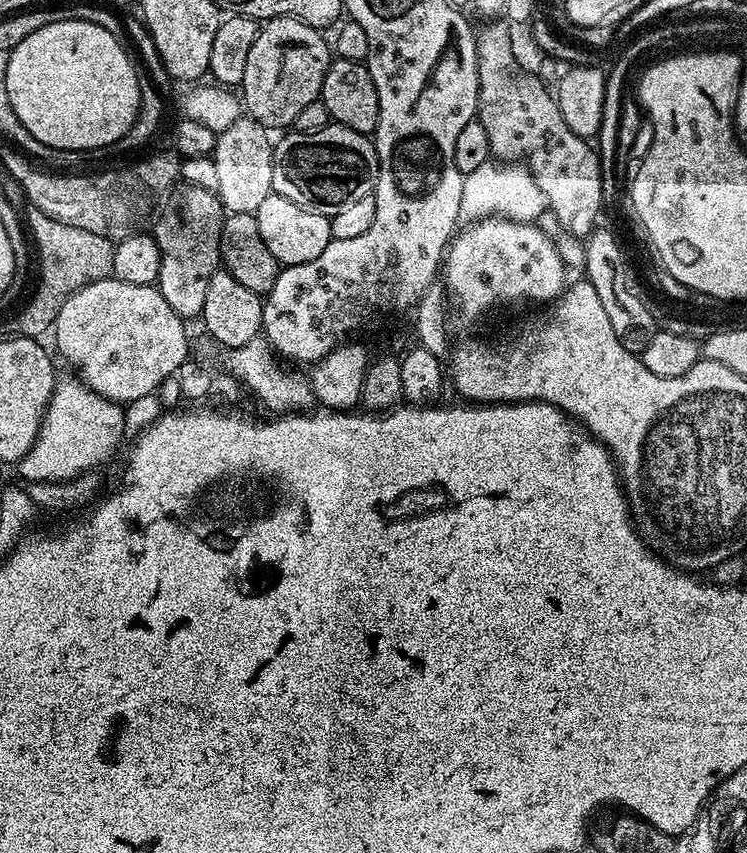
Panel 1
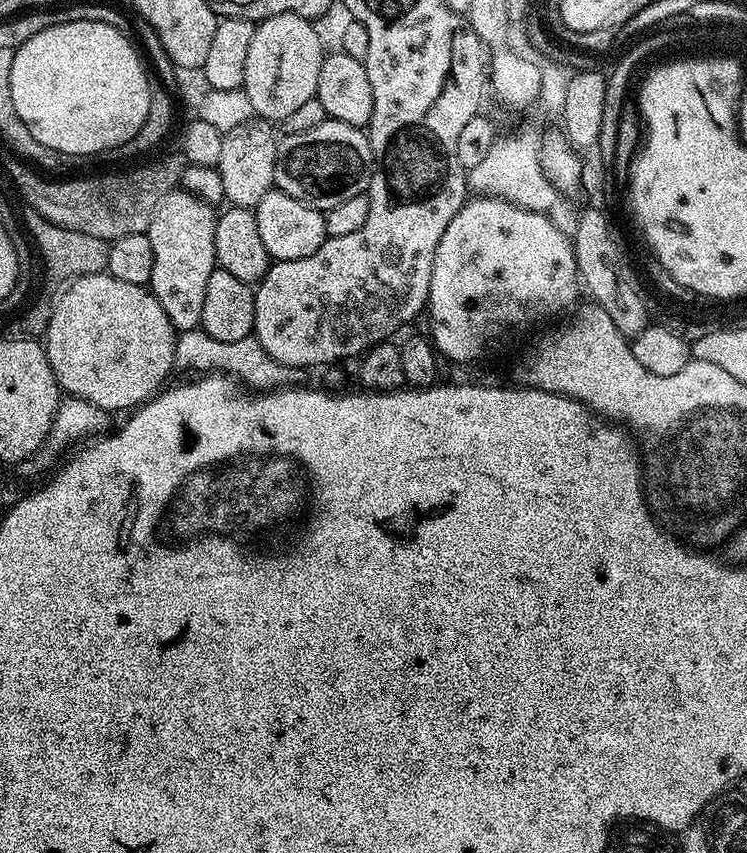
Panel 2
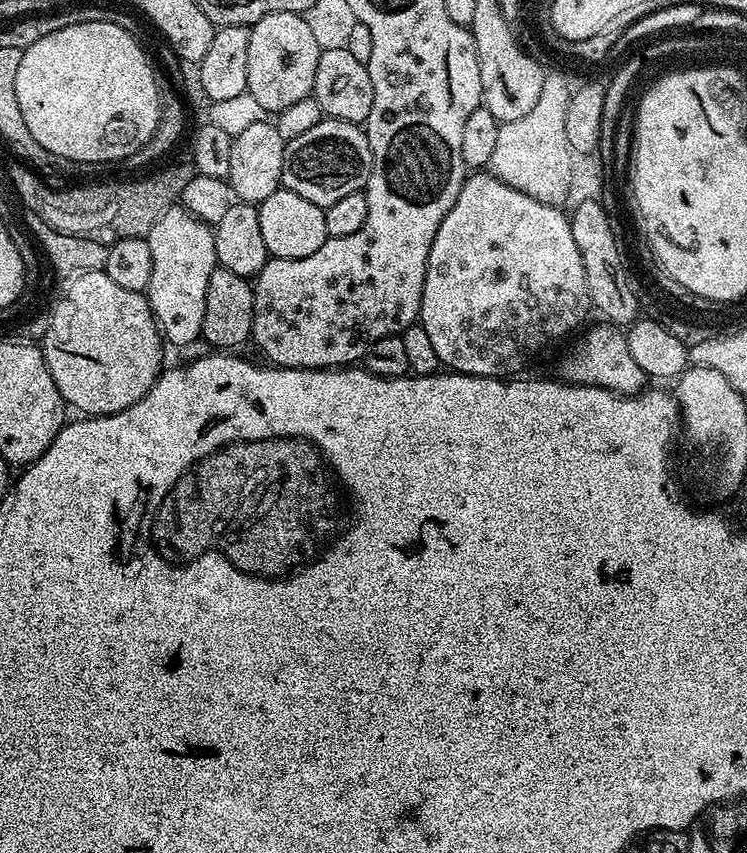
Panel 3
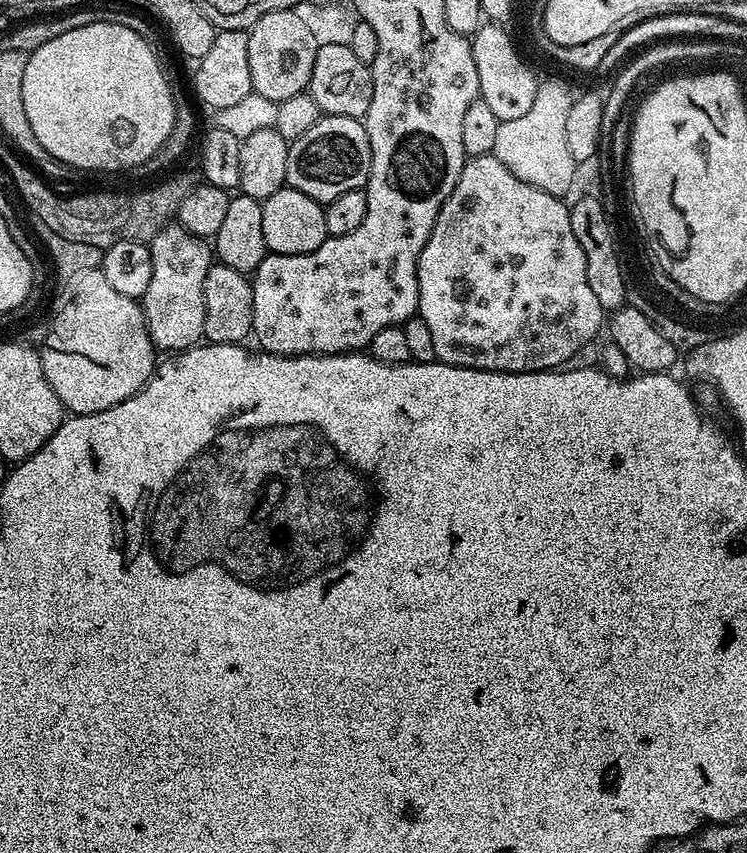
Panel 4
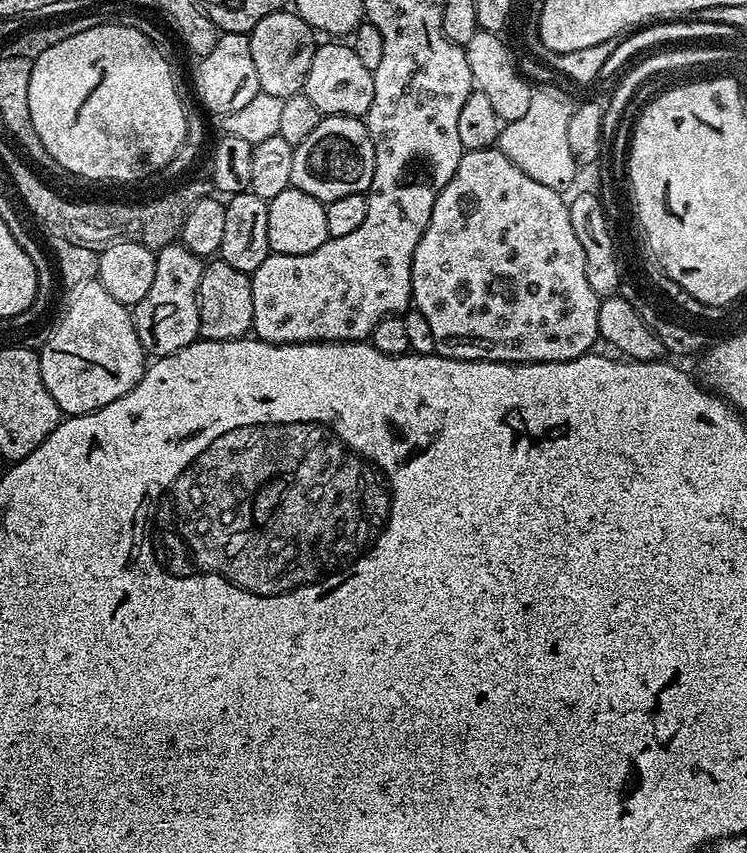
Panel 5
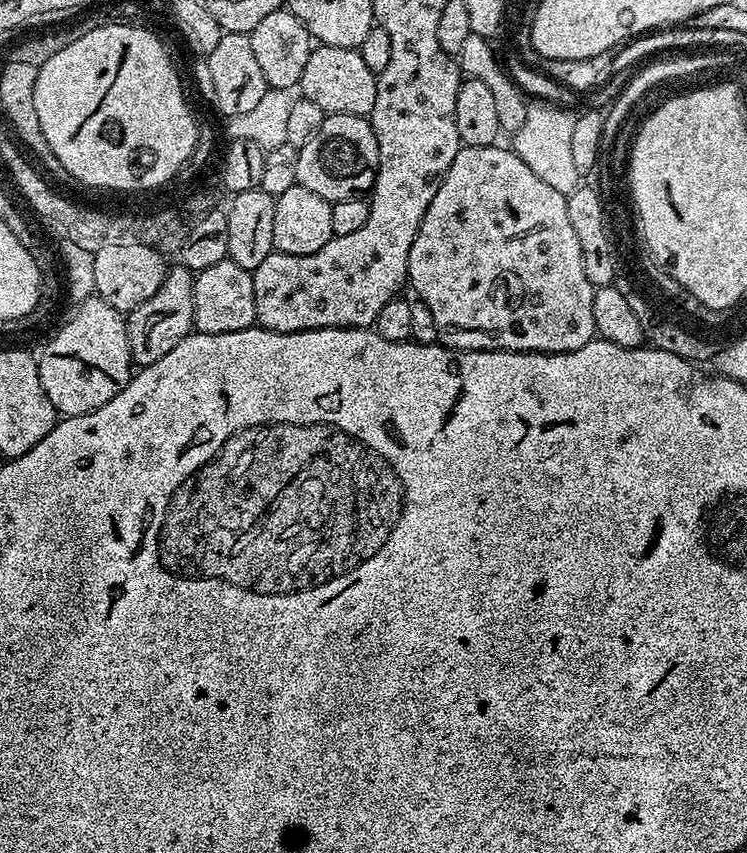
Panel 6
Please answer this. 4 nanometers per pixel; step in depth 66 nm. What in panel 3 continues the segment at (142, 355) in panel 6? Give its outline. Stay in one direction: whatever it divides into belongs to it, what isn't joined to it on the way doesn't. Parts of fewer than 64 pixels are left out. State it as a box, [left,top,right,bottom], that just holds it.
[146,206,218,345]

